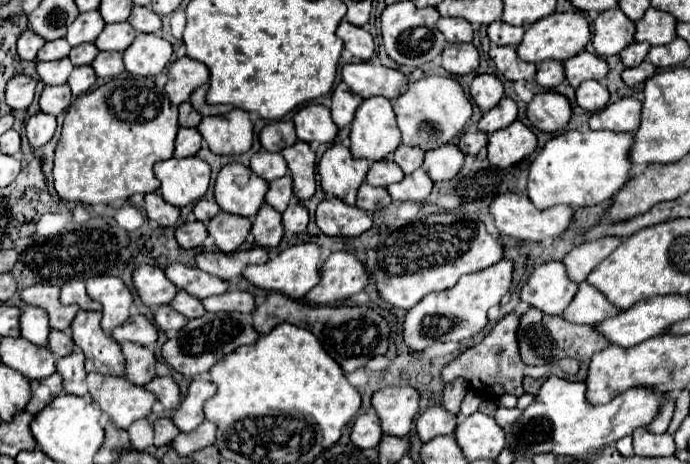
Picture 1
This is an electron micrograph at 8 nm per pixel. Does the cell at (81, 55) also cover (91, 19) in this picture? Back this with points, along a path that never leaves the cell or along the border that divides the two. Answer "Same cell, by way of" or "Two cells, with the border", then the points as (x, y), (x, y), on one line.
Two cells, with the border (72, 47), (77, 47), (81, 44), (86, 44), (89, 42), (95, 43)

